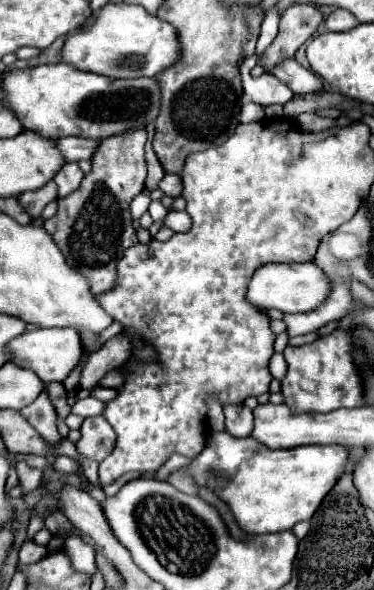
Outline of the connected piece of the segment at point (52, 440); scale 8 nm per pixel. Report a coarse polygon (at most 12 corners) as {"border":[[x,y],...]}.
{"border":[[43,390],[21,414],[49,446],[61,442],[57,412]]}

